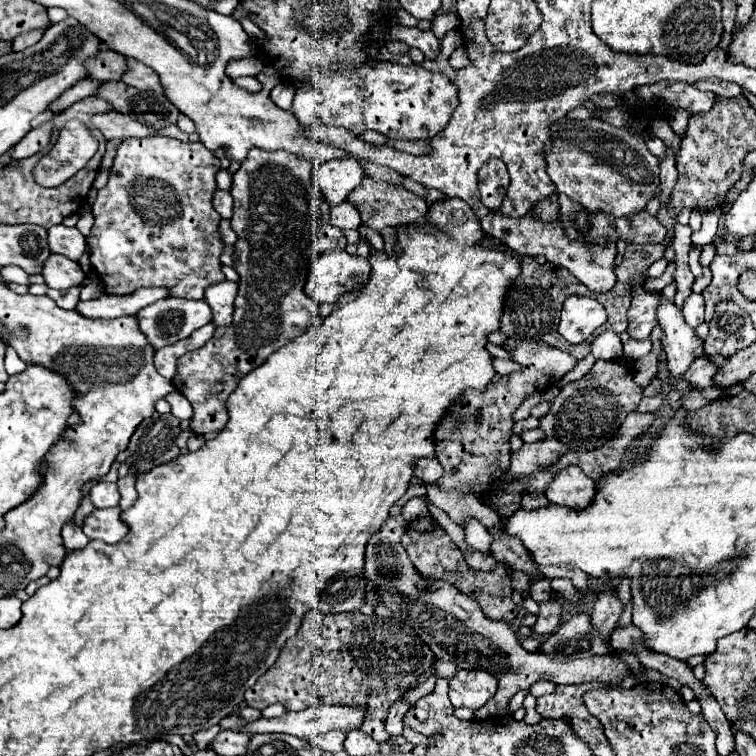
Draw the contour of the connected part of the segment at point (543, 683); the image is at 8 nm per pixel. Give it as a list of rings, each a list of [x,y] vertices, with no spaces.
[[[539,680],[537,684],[533,684],[531,688],[529,688],[529,694],[533,694],[535,698],[539,698],[539,696],[545,696],[545,694],[549,694],[549,692],[553,692],[553,684],[551,682],[547,682],[547,680]]]

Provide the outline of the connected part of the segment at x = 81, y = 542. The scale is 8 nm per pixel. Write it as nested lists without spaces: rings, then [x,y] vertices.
[[[75,522],[65,524],[65,528],[61,530],[61,538],[63,538],[63,546],[67,550],[79,550],[79,548],[87,546],[87,542],[89,542],[89,538],[83,534],[83,530]]]

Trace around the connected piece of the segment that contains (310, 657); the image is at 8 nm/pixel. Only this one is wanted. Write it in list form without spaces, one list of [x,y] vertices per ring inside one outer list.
[[[313,610],[303,618],[297,636],[293,636],[293,640],[287,640],[285,648],[281,648],[281,656],[277,658],[273,668],[269,668],[255,682],[255,686],[245,692],[245,702],[247,706],[257,710],[267,708],[269,704],[283,704],[285,710],[305,710],[317,704],[365,704],[367,716],[363,722],[363,730],[369,736],[373,736],[373,740],[377,740],[379,744],[387,742],[391,746],[397,746],[383,726],[389,706],[395,700],[399,700],[415,680],[429,672],[433,662],[435,656],[429,650],[429,646],[409,626],[395,622],[395,618],[383,618],[377,614],[365,616],[361,612],[321,614]]]

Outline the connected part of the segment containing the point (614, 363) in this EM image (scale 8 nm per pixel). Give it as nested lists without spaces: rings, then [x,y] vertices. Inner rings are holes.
[[[597,360],[587,376],[569,382],[551,402],[551,412],[541,418],[541,430],[547,434],[545,440],[535,444],[523,444],[511,456],[511,476],[529,476],[537,470],[553,466],[567,452],[593,450],[611,440],[627,418],[641,402],[641,388],[633,382],[633,366],[621,360]]]

